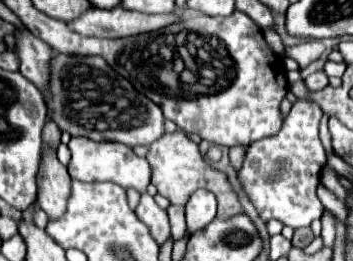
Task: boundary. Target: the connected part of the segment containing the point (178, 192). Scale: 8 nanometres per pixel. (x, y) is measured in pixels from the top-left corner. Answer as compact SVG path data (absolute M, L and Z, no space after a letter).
M177 129L173 133L165 133L161 135L157 141L153 141L149 145L149 151L147 151L147 157L145 157L151 165L151 183L157 187L157 191L167 197L173 205L185 205L189 195L195 191L195 189L209 189L215 193L217 201L219 201L219 211L217 211L217 217L231 217L235 213L241 213L241 207L239 207L239 201L237 201L237 195L231 191L231 185L227 181L227 177L209 167L209 163L201 157L199 153L199 147L187 137L185 131Z

